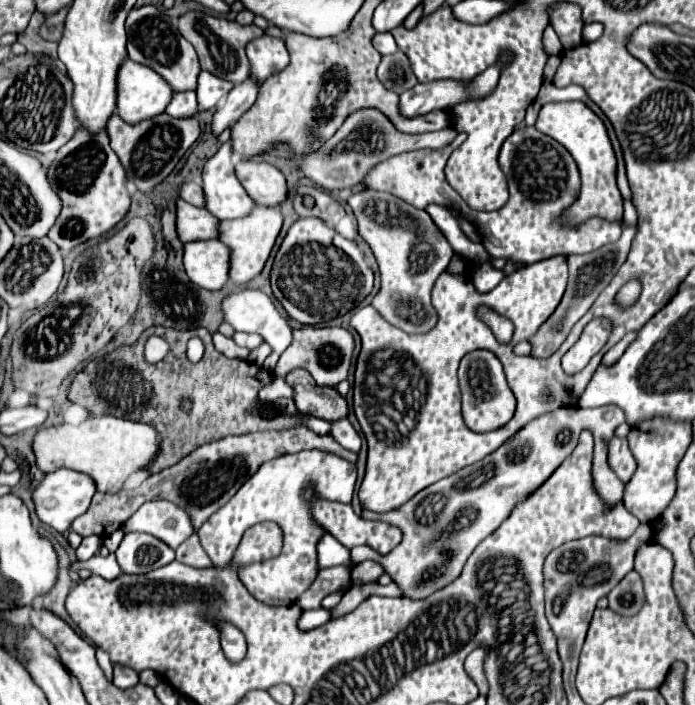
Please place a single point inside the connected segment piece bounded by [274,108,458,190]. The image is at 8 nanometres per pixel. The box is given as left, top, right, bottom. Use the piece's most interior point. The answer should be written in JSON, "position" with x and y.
{"position":[366,138]}

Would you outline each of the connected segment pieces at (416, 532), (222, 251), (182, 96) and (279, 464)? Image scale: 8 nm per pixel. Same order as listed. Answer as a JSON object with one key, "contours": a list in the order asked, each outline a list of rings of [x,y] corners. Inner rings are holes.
{"contours":[[[[602,406],[594,410],[562,408],[552,414],[544,414],[522,430],[518,430],[504,446],[486,456],[484,460],[462,468],[460,472],[442,478],[440,482],[424,488],[404,506],[388,514],[362,512],[366,520],[382,520],[402,530],[402,542],[388,554],[378,554],[368,546],[356,546],[350,550],[352,560],[376,560],[384,566],[386,574],[404,590],[408,598],[426,598],[438,588],[452,582],[464,568],[474,548],[492,534],[508,514],[528,500],[548,476],[566,460],[578,444],[580,430],[588,428],[596,444],[606,446],[614,438],[614,430],[624,422],[624,412],[618,406]]],[[[220,240],[184,244],[184,268],[188,278],[206,290],[220,290],[228,282],[230,248]]],[[[178,92],[174,94],[172,102],[168,104],[166,112],[174,118],[190,118],[198,114],[198,100],[196,92]]],[[[304,450],[298,454],[286,454],[262,464],[262,468],[232,496],[232,500],[214,512],[198,530],[200,542],[210,556],[210,560],[218,566],[230,562],[236,546],[240,544],[242,534],[264,520],[276,522],[284,530],[284,548],[278,558],[266,560],[262,564],[246,566],[240,572],[242,582],[250,590],[252,596],[266,604],[288,606],[298,600],[298,596],[308,590],[314,582],[320,566],[316,546],[320,538],[326,534],[324,528],[312,518],[310,504],[304,500],[304,488],[312,488],[314,494],[322,500],[330,500],[350,504],[356,484],[356,466],[348,460],[320,450]]]]}

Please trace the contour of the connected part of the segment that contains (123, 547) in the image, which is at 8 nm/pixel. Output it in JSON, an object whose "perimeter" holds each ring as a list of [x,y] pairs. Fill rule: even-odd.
{"perimeter":[[[130,532],[118,546],[116,558],[124,574],[146,574],[170,564],[176,554],[168,544],[150,534]]]}

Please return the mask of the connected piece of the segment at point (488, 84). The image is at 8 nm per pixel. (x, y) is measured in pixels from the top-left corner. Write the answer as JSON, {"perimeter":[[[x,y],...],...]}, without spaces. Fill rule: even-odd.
{"perimeter":[[[504,51],[499,61],[494,65],[494,68],[490,66],[488,70],[480,72],[478,76],[474,76],[472,80],[432,80],[432,82],[426,82],[426,84],[416,84],[414,88],[406,90],[400,94],[400,112],[404,116],[420,116],[420,114],[428,114],[432,110],[446,110],[450,112],[454,106],[462,104],[462,102],[468,102],[468,100],[482,100],[486,96],[490,96],[490,92],[494,92],[494,88],[498,86],[498,80],[501,70],[504,66],[507,66],[512,61],[512,53],[510,51]]]}

